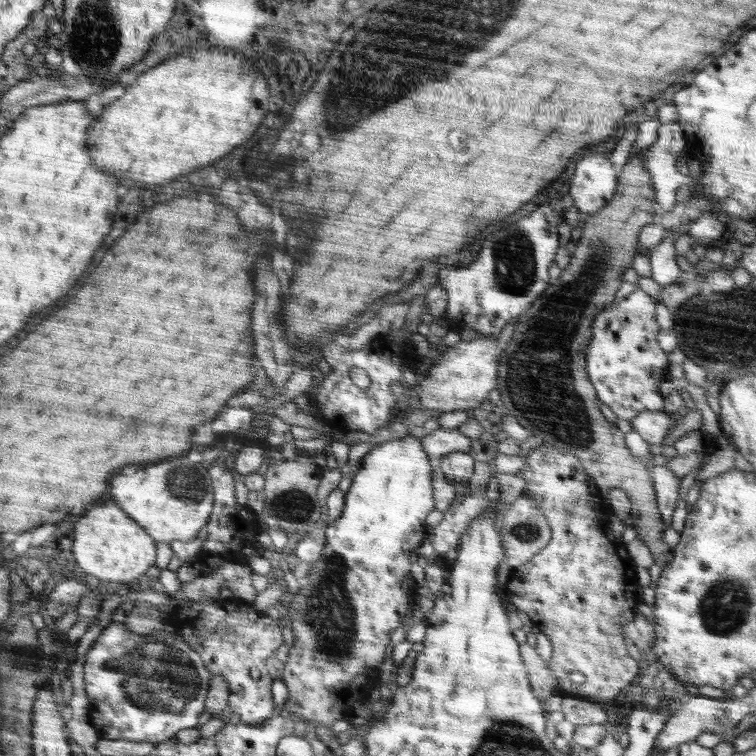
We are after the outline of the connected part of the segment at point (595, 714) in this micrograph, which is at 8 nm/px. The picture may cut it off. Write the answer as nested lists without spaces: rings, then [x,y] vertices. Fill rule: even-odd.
[[[570,696],[564,698],[562,702],[562,710],[564,720],[570,721],[574,726],[589,724],[607,724],[607,706],[596,706],[595,702],[588,702],[586,698],[578,698]]]

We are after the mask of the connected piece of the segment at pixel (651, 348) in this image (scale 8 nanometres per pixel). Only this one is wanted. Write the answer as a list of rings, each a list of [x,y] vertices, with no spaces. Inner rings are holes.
[[[642,289],[635,290],[629,296],[609,304],[596,315],[592,328],[592,340],[586,352],[586,375],[594,385],[598,399],[610,407],[618,417],[631,421],[644,411],[663,411],[664,397],[659,386],[669,377],[667,353],[658,345],[656,335],[660,326],[656,323],[656,304]]]

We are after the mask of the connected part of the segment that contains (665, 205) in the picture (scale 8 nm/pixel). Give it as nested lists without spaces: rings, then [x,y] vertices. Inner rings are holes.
[[[670,122],[670,124],[661,124],[658,131],[656,141],[646,148],[641,150],[639,158],[642,160],[642,167],[648,172],[651,177],[651,188],[654,190],[656,196],[656,203],[660,214],[669,212],[674,209],[676,201],[676,191],[684,185],[688,185],[694,192],[703,192],[704,186],[702,182],[691,176],[684,176],[677,170],[677,159],[684,154],[686,149],[686,140],[680,124],[678,122]]]

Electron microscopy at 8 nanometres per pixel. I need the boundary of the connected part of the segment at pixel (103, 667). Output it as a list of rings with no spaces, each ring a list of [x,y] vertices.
[[[111,624],[88,650],[84,672],[90,722],[102,740],[173,740],[180,730],[196,727],[206,710],[210,671],[182,638],[134,634],[122,624]]]

